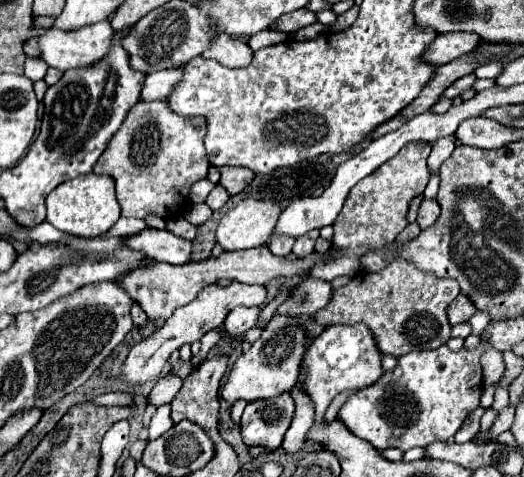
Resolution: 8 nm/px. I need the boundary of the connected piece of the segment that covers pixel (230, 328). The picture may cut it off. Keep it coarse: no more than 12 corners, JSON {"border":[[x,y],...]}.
{"border":[[236,307],[224,321],[232,339],[256,327],[258,307]]}

